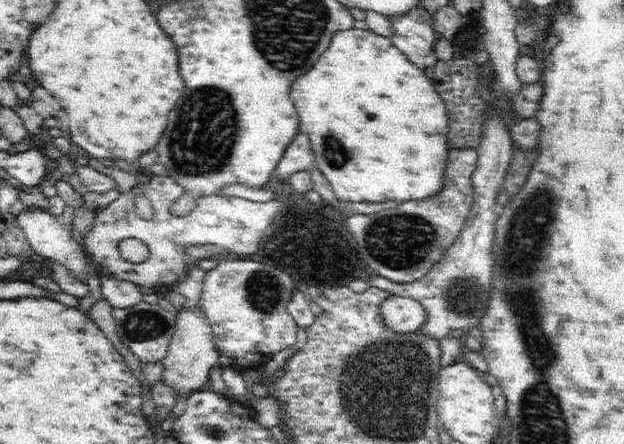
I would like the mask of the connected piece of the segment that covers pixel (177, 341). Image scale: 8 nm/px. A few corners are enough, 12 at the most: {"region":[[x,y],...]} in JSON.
{"region":[[201,307],[183,308],[163,361],[180,402],[217,366]]}

